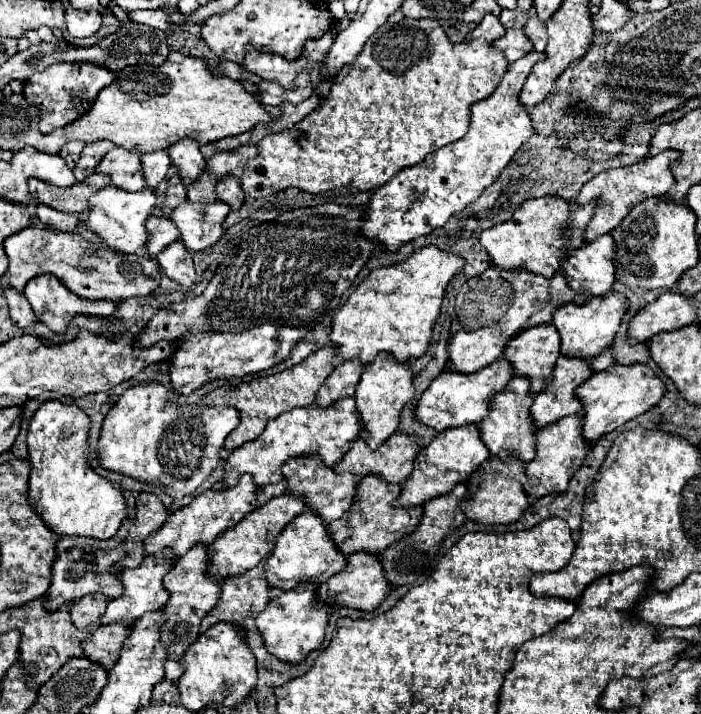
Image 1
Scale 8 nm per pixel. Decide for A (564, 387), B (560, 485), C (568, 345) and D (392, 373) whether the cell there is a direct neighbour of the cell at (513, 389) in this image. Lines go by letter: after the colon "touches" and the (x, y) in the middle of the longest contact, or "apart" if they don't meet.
A: touches (531, 413)
B: touches (535, 446)
C: apart
D: apart

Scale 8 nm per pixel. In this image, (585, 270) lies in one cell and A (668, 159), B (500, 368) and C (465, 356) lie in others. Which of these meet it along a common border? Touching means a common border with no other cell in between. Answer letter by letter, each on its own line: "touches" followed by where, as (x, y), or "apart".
A: touches (598, 235)
B: apart
C: touches (568, 284)

